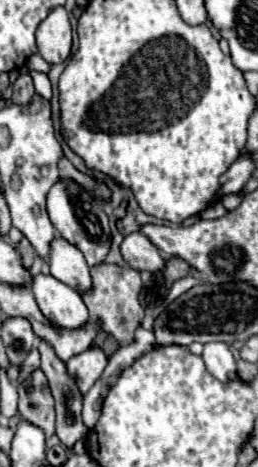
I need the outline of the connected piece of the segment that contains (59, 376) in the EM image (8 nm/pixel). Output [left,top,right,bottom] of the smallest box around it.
[39,342,89,448]

